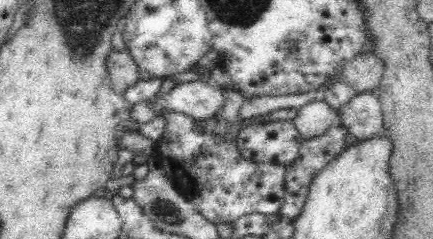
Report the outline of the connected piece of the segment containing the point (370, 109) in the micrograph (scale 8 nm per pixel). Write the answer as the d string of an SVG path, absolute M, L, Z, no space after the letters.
M373 92L359 93L340 109L338 115L348 128L348 133L359 140L386 133L380 100Z

